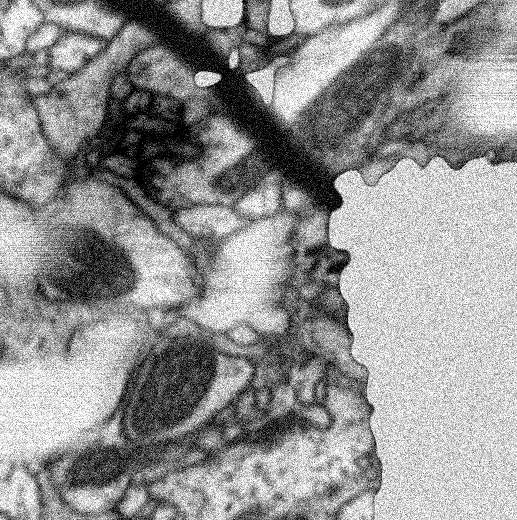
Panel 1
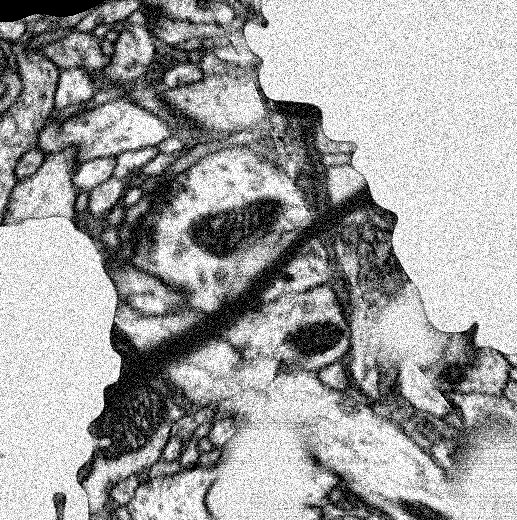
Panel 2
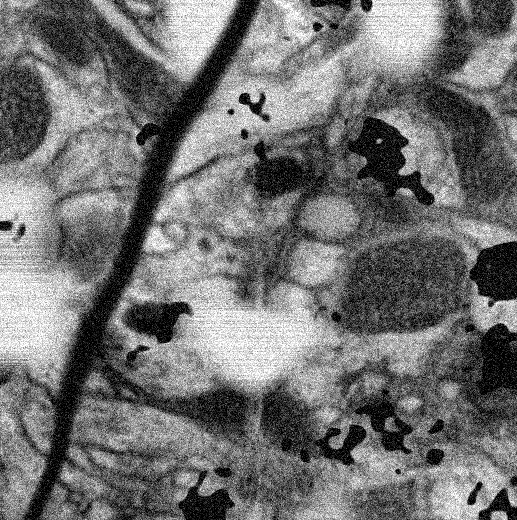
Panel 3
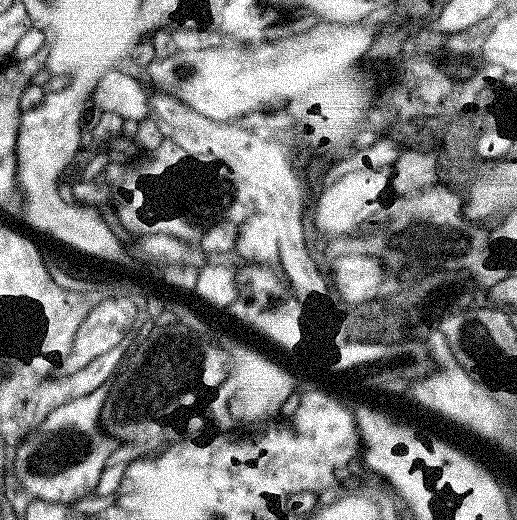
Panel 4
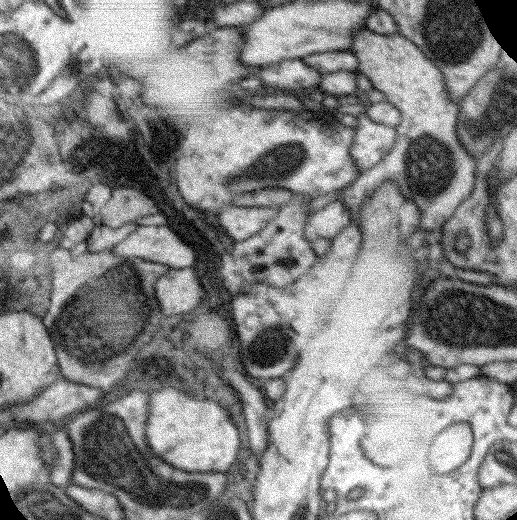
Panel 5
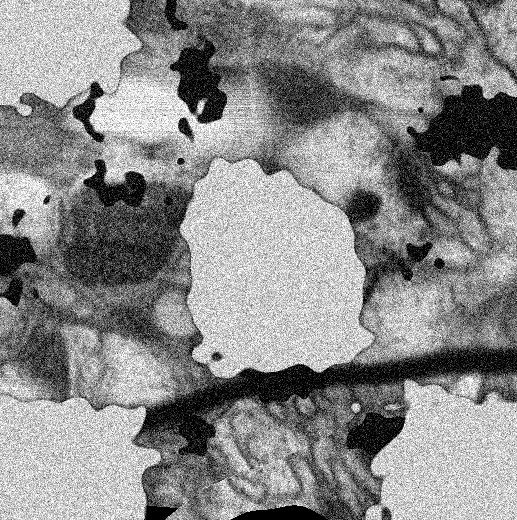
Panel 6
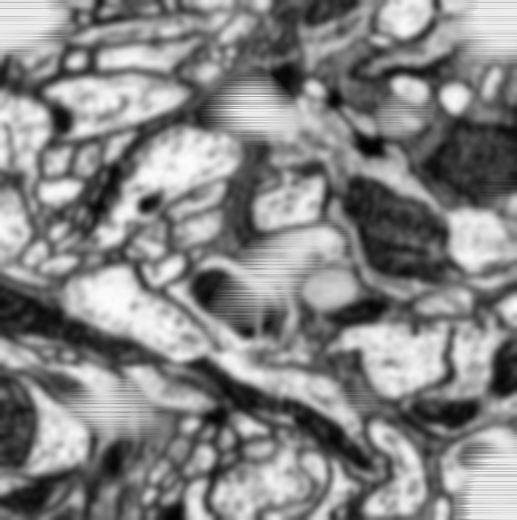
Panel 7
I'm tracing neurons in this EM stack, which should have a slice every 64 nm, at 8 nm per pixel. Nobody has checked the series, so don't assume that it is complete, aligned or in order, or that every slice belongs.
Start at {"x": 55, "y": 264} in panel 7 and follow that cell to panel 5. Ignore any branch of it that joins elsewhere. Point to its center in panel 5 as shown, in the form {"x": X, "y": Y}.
{"x": 372, "y": 141}

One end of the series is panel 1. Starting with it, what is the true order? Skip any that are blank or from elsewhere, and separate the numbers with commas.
1, 4, 2, 5, 3, 6, 7

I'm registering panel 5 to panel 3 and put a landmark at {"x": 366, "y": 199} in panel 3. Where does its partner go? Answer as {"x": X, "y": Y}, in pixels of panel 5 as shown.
{"x": 195, "y": 363}

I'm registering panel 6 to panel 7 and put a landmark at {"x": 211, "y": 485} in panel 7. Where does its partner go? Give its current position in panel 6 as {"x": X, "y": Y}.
{"x": 296, "y": 470}

